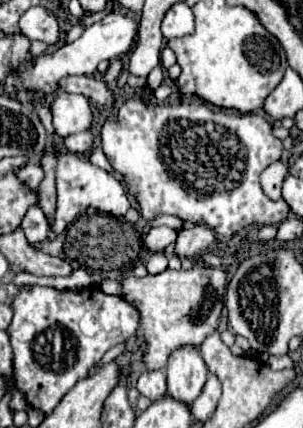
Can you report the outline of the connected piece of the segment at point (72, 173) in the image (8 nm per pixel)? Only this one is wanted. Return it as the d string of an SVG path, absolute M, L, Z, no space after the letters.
M57 152L57 168L55 168L55 184L57 184L57 206L51 230L55 234L61 234L85 208L95 208L107 214L113 214L117 218L125 216L129 210L129 198L125 192L125 186L107 170L91 164L87 156L77 156L71 152Z

